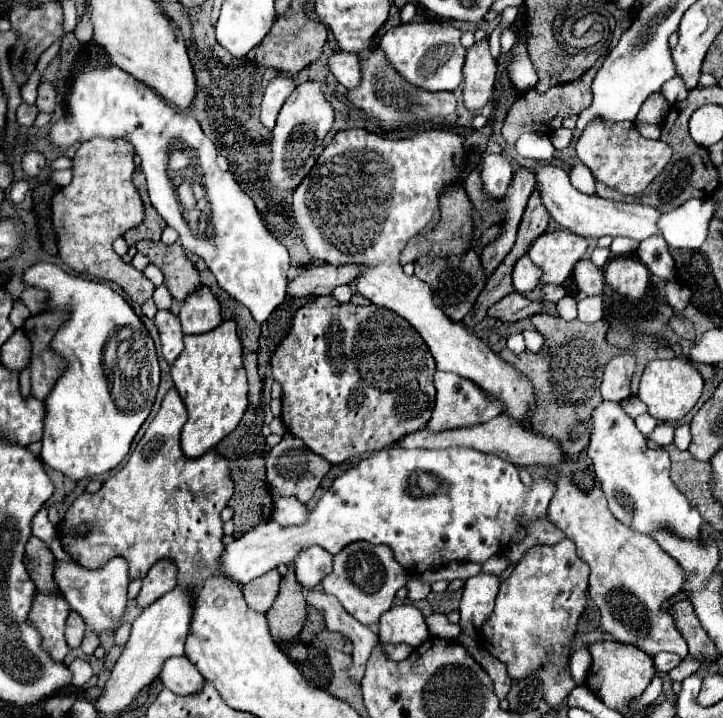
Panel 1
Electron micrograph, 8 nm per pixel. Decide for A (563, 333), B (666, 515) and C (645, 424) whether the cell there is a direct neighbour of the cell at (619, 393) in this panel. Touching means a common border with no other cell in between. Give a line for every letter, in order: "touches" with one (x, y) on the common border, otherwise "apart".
A: touches (602, 375)
B: touches (612, 400)
C: apart

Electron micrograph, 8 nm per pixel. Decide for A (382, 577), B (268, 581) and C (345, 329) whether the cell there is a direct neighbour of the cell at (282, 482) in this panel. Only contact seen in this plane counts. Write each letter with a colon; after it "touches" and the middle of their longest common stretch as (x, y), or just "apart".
A: apart
B: apart
C: touches (311, 449)

